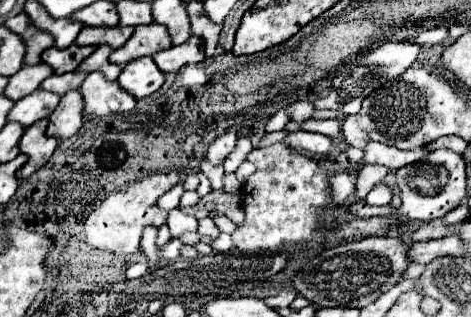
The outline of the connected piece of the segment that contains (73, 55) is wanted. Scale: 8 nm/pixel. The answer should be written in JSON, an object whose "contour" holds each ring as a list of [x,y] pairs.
{"contour":[[[71,45],[67,49],[51,47],[43,53],[41,61],[47,63],[55,75],[63,75],[69,71],[75,71],[79,67],[79,63],[93,51],[95,51],[95,47],[77,47],[77,45]]]}

